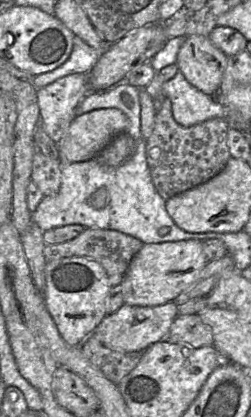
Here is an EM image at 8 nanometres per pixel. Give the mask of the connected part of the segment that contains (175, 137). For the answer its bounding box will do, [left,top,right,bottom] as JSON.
[146,97,231,201]

